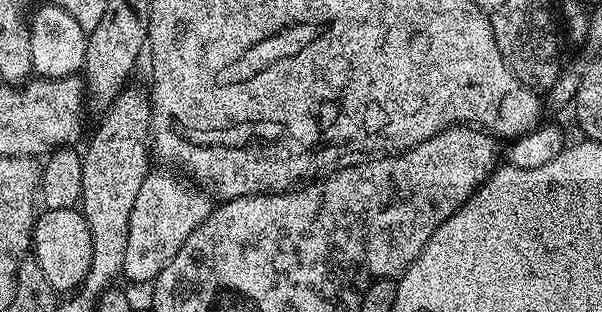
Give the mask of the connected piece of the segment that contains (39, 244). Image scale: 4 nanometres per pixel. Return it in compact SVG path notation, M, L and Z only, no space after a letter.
M73 207L44 210L35 220L31 246L33 258L37 265L41 265L45 281L53 285L55 292L74 292L85 281L85 273L89 273L89 261L93 261L93 237L89 233L89 225L82 210Z

